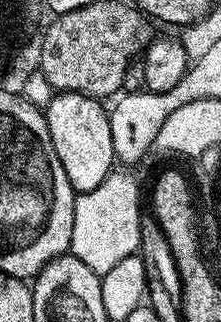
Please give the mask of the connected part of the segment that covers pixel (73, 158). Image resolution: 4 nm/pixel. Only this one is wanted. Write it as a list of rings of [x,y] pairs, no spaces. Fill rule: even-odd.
[[[59,92],[44,109],[52,146],[56,146],[64,174],[68,174],[68,182],[75,193],[96,190],[116,164],[110,114],[105,107],[102,109],[102,104],[101,99],[82,92]]]

